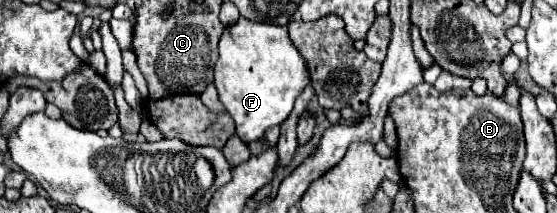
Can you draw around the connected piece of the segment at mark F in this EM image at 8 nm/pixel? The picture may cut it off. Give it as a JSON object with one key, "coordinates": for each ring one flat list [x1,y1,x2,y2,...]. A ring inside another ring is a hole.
{"coordinates":[[244,17,224,29,218,49,220,57,214,65,214,85,220,101,236,121,236,135,246,143,258,141,266,129,284,123,292,113,294,101,310,83,306,61,292,45,288,27,246,21]]}

